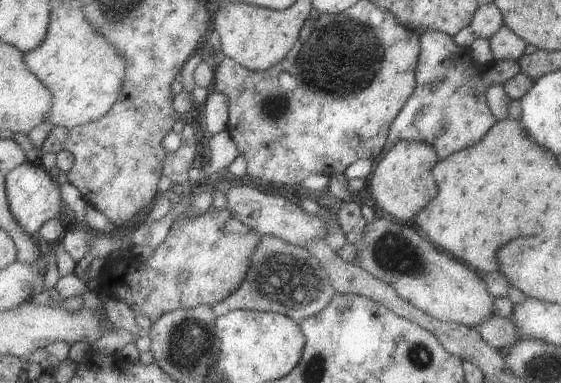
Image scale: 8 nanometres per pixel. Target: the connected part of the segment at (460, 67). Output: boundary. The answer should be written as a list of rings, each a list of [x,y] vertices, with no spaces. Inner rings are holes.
[[[425,31],[420,34],[420,51],[418,61],[415,67],[414,79],[416,82],[413,92],[397,113],[397,116],[391,121],[388,128],[387,148],[398,140],[423,141],[431,145],[439,159],[447,158],[452,152],[473,146],[486,132],[495,124],[494,116],[488,109],[485,91],[491,85],[501,85],[512,76],[520,72],[518,61],[491,61],[487,65],[475,66],[471,58],[467,58],[467,50],[457,46],[452,37],[439,31]],[[419,111],[425,111],[423,116],[414,120],[414,116]],[[438,124],[442,128],[439,135],[435,135],[435,128]]]

